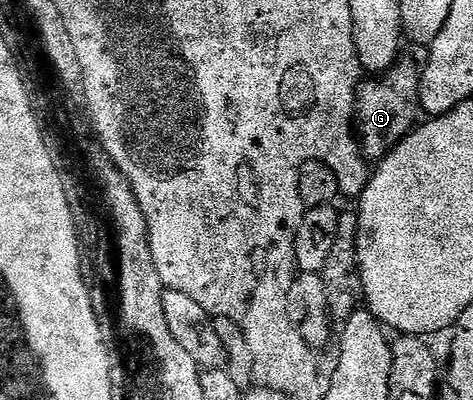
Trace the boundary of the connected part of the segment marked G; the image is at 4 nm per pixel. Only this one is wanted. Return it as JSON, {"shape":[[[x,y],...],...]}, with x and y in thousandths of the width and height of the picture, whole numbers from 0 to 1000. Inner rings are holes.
{"shape":[[[839,150],[814,183],[772,200],[753,225],[753,290],[748,320],[772,395],[810,398],[841,355],[882,320],[879,290],[890,290],[890,165],[871,153]]]}

